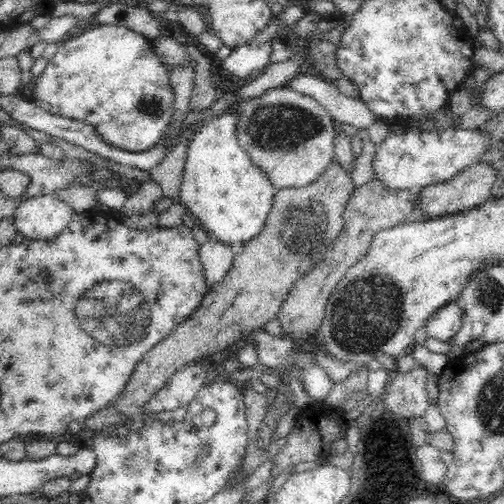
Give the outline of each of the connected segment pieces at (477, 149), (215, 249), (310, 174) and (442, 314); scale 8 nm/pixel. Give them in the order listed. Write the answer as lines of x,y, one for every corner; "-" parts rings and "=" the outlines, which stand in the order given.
450,127
429,132
415,128
394,131
377,145
373,156
373,171
375,178
389,190
408,190
418,196
426,186
450,180
478,161
488,143
487,136
480,128
464,130
=
211,239
200,247
199,255
206,275
206,285
208,290
212,290
232,268
234,252
227,243
=
282,86
240,102
234,113
237,116
238,144
268,177
276,191
312,184
335,158
335,121
312,96
=
452,300
436,310
424,327
429,338
438,338
448,343
459,333
462,321
463,312
460,305
456,300

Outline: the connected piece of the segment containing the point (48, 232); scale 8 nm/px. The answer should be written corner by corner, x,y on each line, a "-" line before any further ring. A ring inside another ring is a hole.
48,194
22,201
12,217
17,231
26,239
46,240
68,228
75,214
62,199

